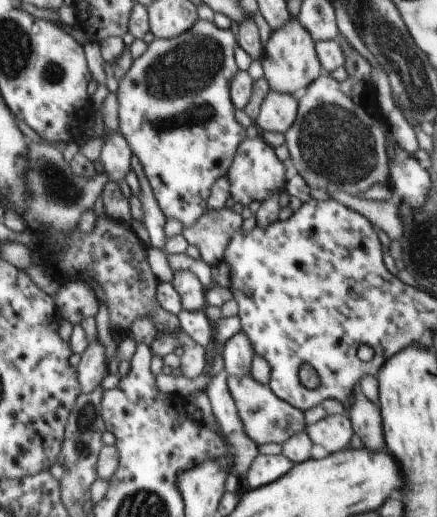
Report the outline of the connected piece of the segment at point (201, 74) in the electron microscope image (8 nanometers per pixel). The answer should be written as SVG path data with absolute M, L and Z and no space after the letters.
M197 19L193 23L190 31L186 33L181 33L178 37L173 37L170 39L155 38L148 45L147 51L133 59L131 64L131 69L125 73L121 81L119 81L119 90L116 93L118 101L118 123L119 131L125 137L131 153L136 155L143 167L143 175L147 177L149 185L153 191L153 196L159 209L163 213L166 219L176 219L182 223L184 227L191 227L195 225L206 213L207 199L209 199L209 193L211 192L211 185L219 179L219 177L224 177L227 174L227 169L231 167L231 161L235 157L235 151L239 147L239 143L243 139L247 138L246 129L243 128L235 119L236 109L231 103L230 99L230 81L238 73L238 67L235 61L235 49L238 47L238 41L236 36L231 31L231 29L220 29L215 26L215 23L210 21L203 21L203 19Z

